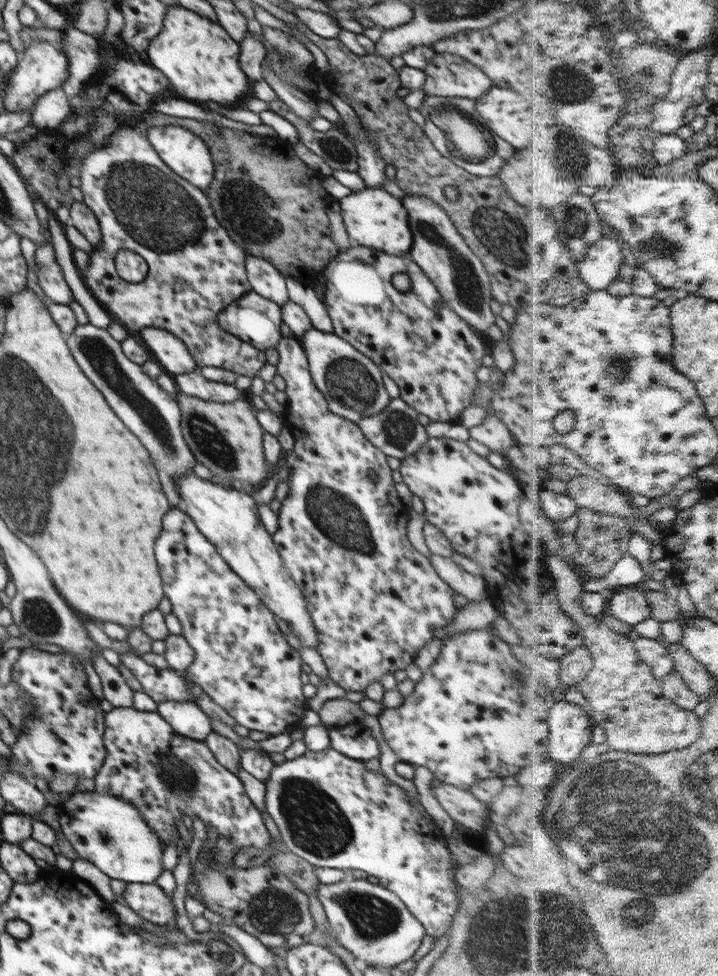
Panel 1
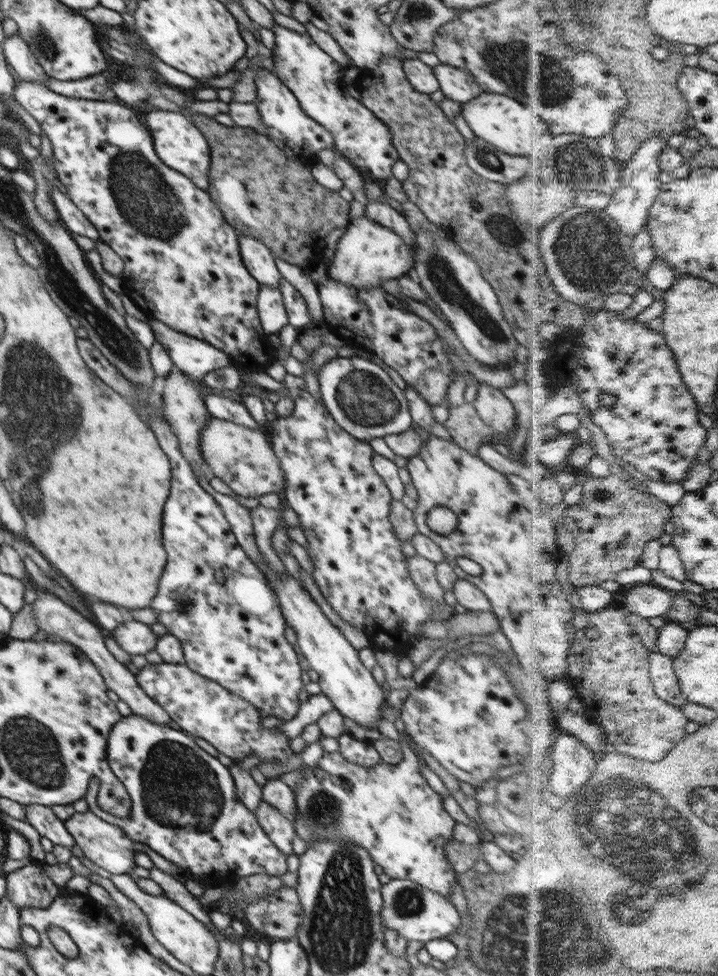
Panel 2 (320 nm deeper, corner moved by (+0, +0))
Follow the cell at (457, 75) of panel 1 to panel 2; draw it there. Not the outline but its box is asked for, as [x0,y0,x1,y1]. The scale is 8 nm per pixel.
[433,63,483,103]

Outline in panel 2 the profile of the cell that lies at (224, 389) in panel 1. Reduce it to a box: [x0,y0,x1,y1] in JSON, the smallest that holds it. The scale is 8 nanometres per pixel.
[204,394,260,430]

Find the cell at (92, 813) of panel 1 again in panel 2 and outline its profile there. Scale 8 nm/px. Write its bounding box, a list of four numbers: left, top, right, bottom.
[64,810,137,875]

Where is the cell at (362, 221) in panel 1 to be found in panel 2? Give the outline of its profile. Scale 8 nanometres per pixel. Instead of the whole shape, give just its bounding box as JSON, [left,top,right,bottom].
[328,215,414,290]

